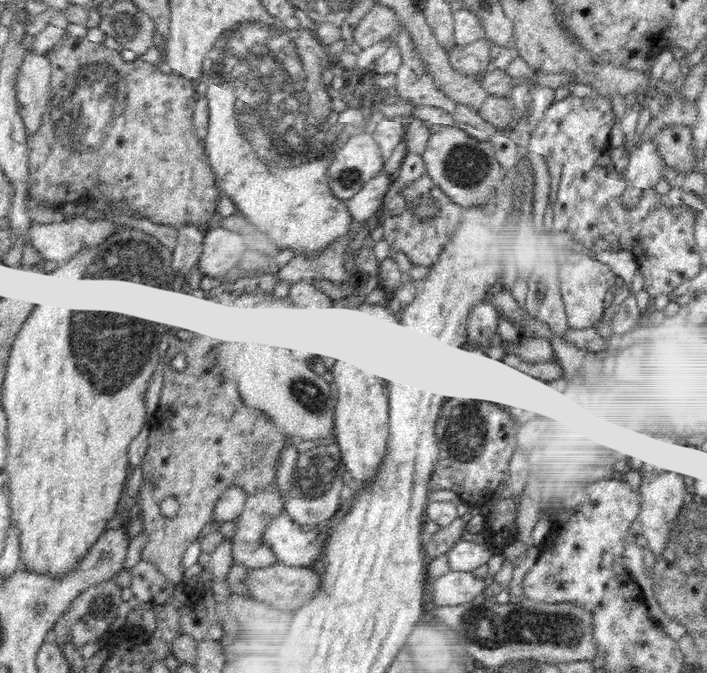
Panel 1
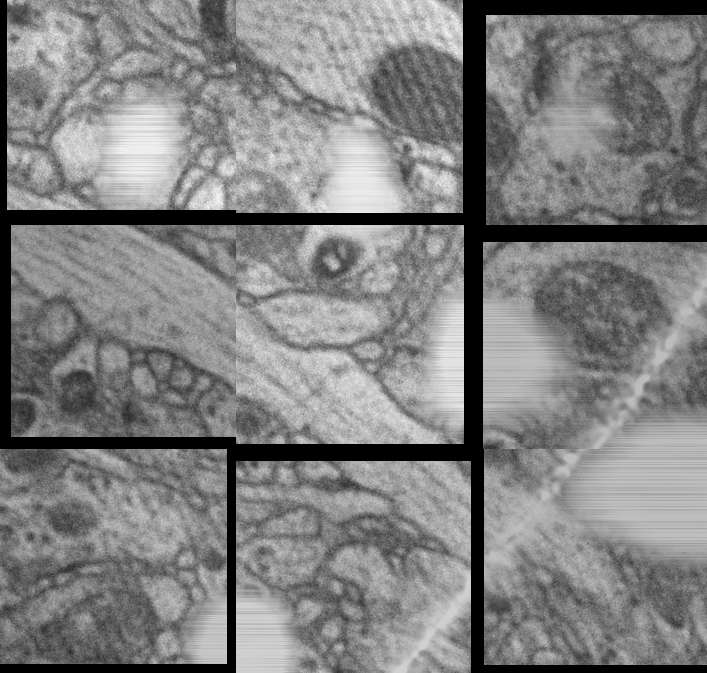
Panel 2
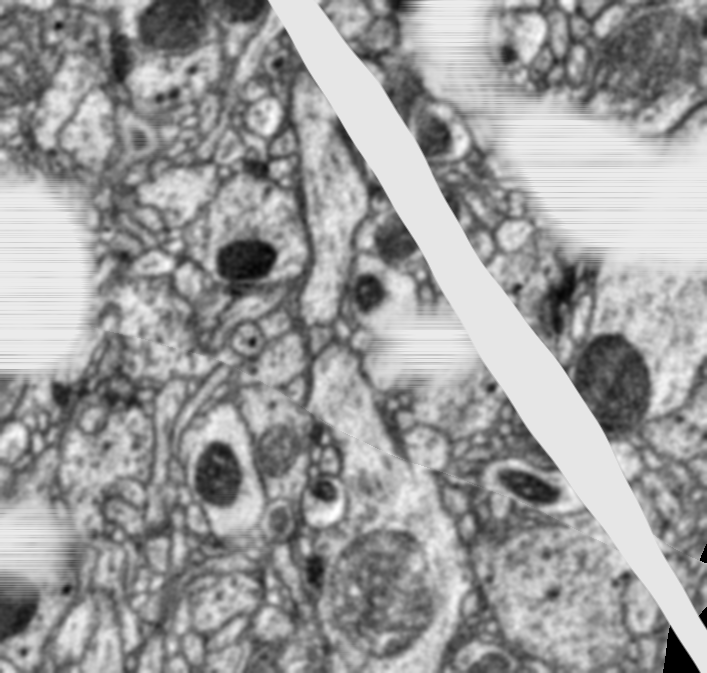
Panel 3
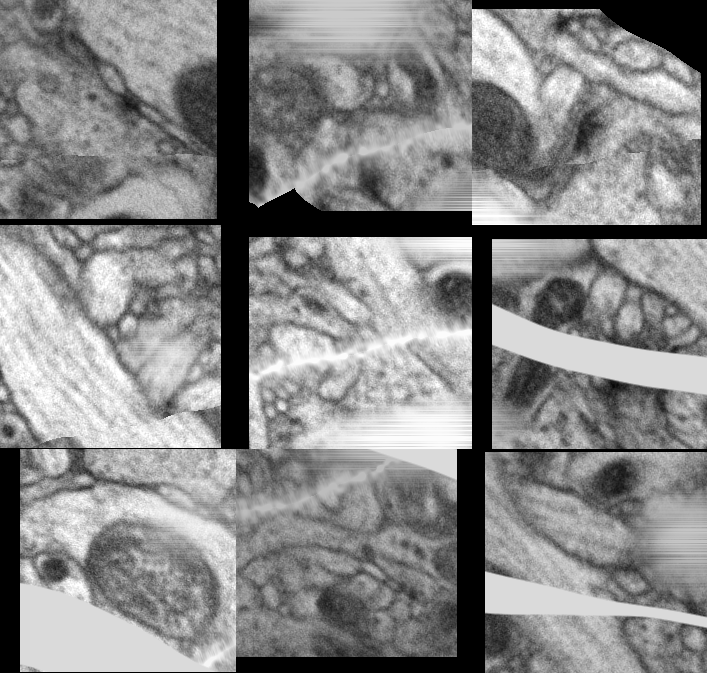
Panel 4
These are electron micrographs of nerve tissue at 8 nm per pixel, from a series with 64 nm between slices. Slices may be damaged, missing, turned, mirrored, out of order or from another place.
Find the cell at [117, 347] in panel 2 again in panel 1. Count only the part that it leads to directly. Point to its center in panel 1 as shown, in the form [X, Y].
[454, 588]

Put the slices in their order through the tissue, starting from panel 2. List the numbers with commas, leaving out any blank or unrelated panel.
2, 4, 1, 3

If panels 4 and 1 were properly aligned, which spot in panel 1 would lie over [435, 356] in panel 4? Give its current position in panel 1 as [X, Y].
[551, 174]

